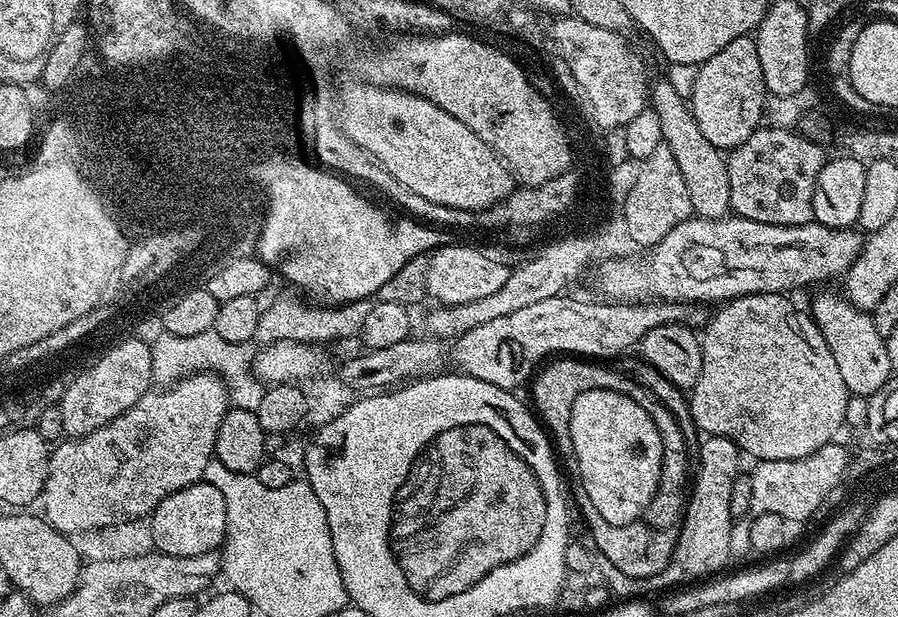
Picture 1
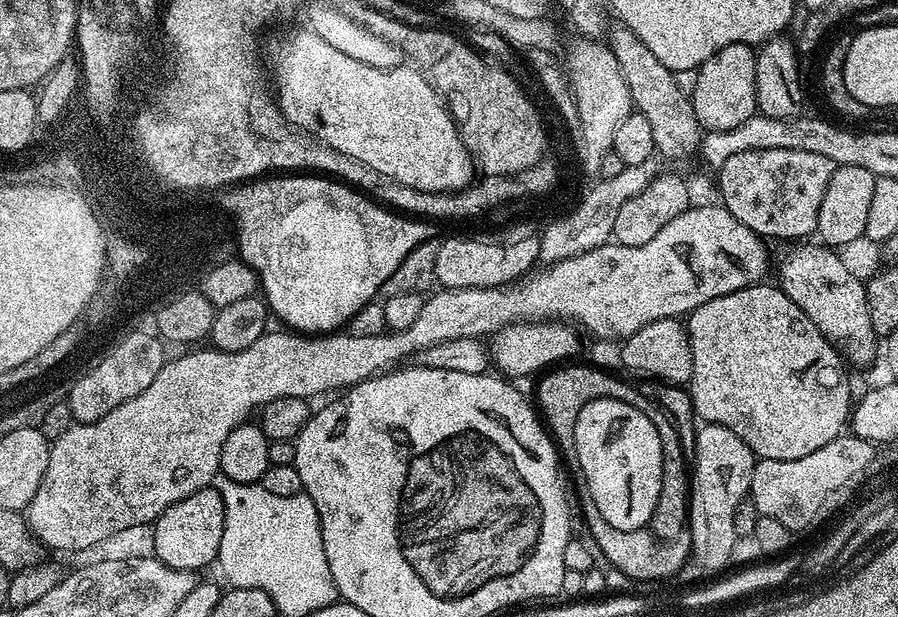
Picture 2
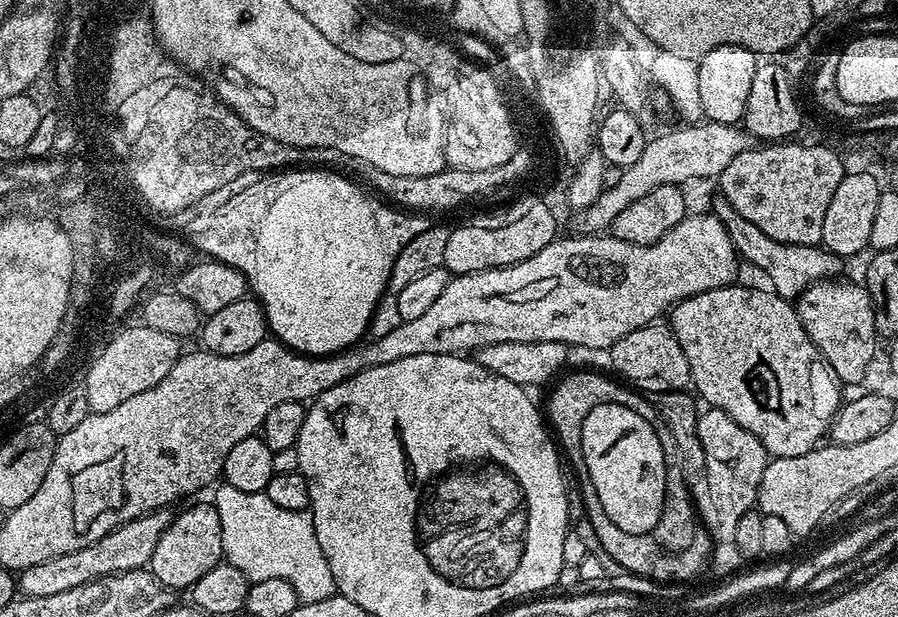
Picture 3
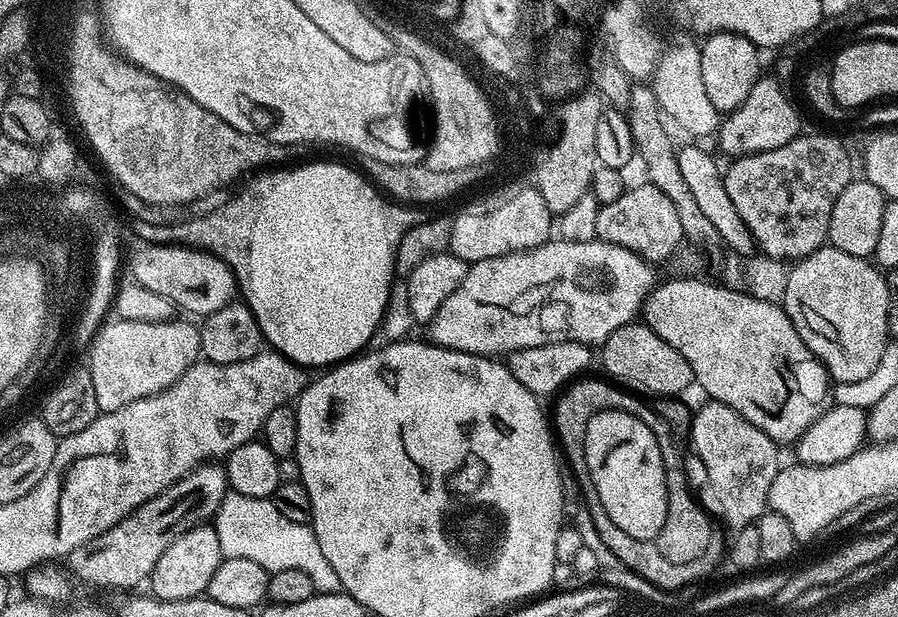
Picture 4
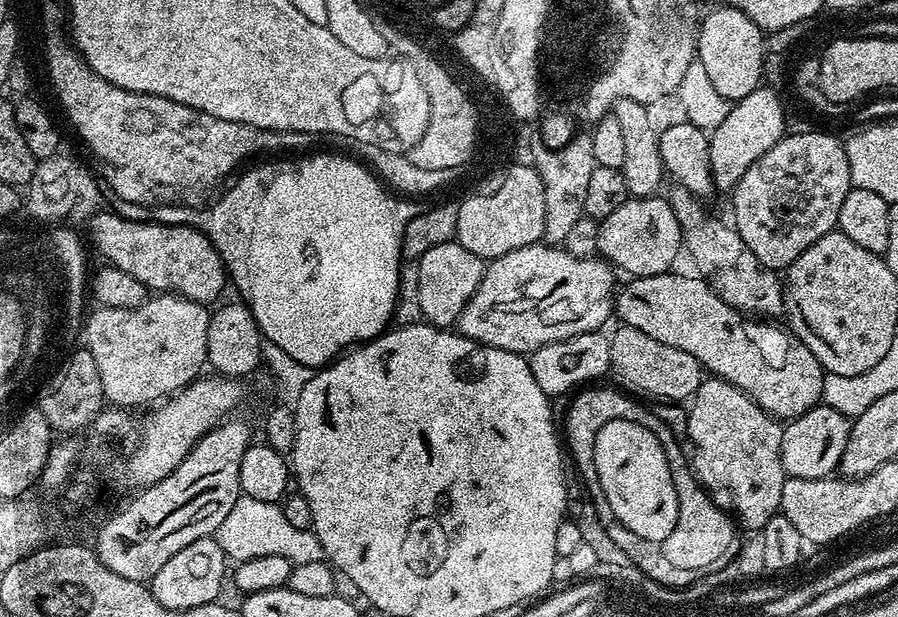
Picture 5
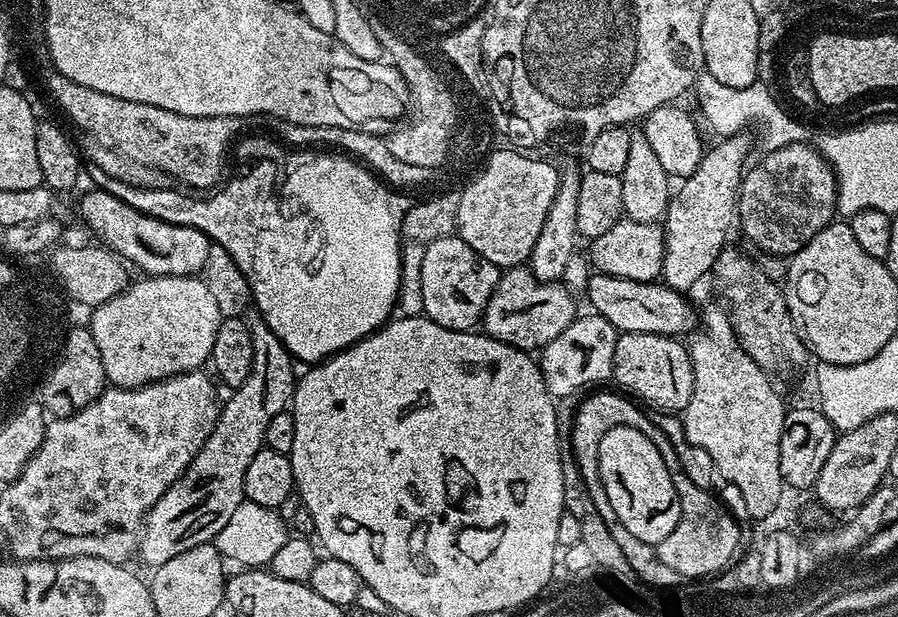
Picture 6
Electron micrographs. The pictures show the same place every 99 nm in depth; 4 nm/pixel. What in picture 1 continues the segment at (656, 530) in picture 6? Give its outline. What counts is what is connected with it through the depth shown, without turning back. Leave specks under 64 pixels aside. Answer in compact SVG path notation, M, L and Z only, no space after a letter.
M586 390L574 398L568 433L574 442L579 479L594 502L594 510L614 526L637 523L654 498L662 466L662 438L654 418L626 394Z

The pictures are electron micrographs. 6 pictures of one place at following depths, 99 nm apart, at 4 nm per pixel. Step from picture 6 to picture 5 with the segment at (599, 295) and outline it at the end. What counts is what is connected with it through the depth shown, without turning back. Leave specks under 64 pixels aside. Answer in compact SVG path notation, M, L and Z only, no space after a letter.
M671 271L629 279L624 293L623 288L619 293L618 303L614 308L615 315L620 315L619 323L642 330L642 334L650 334L650 338L658 338L658 342L666 342L666 346L674 346L674 350L686 350L686 354L694 354L705 373L740 389L777 422L794 420L821 403L826 373L818 358L810 354L808 347L798 339L795 332L787 327L779 328L776 322L749 318L745 313L736 311L722 302L722 298L718 298L716 291L699 275L676 275L675 271Z

